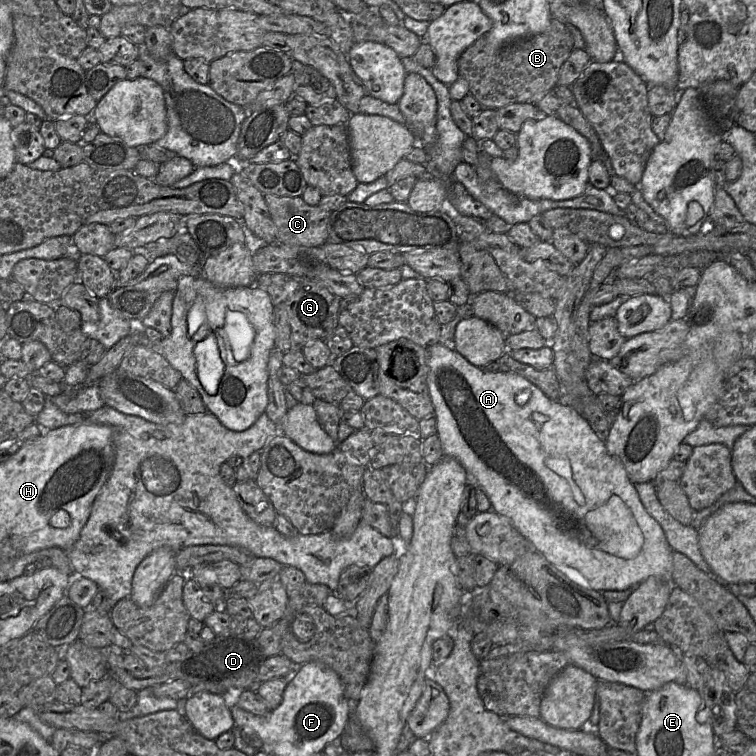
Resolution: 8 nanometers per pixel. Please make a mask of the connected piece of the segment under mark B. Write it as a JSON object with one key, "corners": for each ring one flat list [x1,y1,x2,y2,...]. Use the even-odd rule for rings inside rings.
{"corners":[[552,18,544,32,505,47,492,47,485,35,480,37,460,56,458,73,467,80,469,94,483,108,498,109,513,103,536,104,557,85,560,68,573,49,567,25]]}

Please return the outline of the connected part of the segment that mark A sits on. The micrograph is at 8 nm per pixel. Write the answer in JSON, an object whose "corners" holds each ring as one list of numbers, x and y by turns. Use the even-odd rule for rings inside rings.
{"corners":[[434,344,427,348,427,385,434,406,437,421,437,434,440,438,444,456,456,459,467,473,474,477,478,487,489,497,492,510,507,517,516,529,541,553,550,563,578,585,599,592,607,590,626,590,640,585,650,577,673,582,673,550,670,547,659,523,645,510,634,484,628,477,623,464,610,455,604,442,596,435,587,421,574,409,549,399,538,387,527,379,514,373,487,372,472,365,456,350],[540,413,546,417,544,423,532,419,533,414]]}

